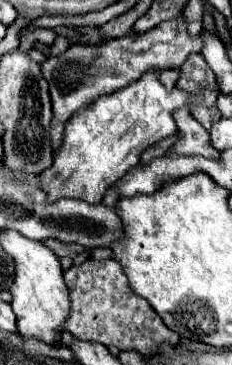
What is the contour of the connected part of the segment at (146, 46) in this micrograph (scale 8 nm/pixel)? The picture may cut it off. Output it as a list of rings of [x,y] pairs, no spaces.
[[[185,19],[167,21],[163,25],[157,25],[155,29],[139,35],[125,35],[113,41],[107,41],[103,45],[91,47],[91,45],[73,45],[65,53],[47,59],[41,65],[43,79],[49,83],[49,93],[53,101],[53,121],[51,121],[51,141],[53,149],[61,145],[65,123],[71,115],[75,115],[79,109],[85,109],[89,103],[97,101],[103,95],[115,93],[133,81],[137,81],[143,73],[155,69],[175,69],[181,67],[181,63],[187,59],[189,53],[201,51],[201,37],[191,37],[187,33]]]

